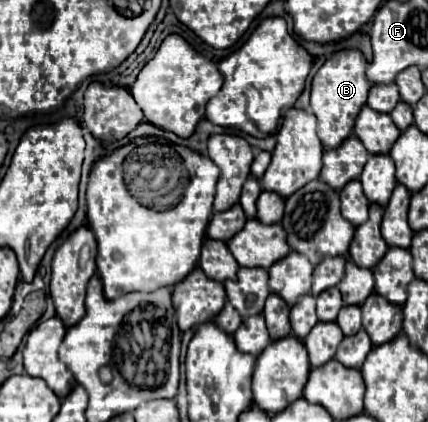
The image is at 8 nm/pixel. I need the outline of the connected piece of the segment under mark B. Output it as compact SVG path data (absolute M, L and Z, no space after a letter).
M343 49L333 53L315 73L311 83L311 111L317 117L317 135L325 149L335 149L351 135L357 113L367 103L371 83L365 77L365 69L367 61L359 49Z

